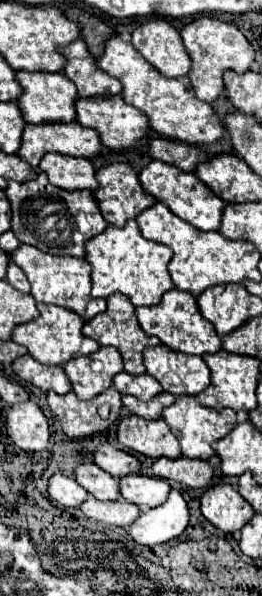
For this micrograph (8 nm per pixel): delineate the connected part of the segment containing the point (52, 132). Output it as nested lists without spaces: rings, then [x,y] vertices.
[[[55,122],[43,126],[27,124],[17,156],[37,168],[47,152],[91,158],[101,152],[101,142],[95,130],[85,128],[79,122]]]

